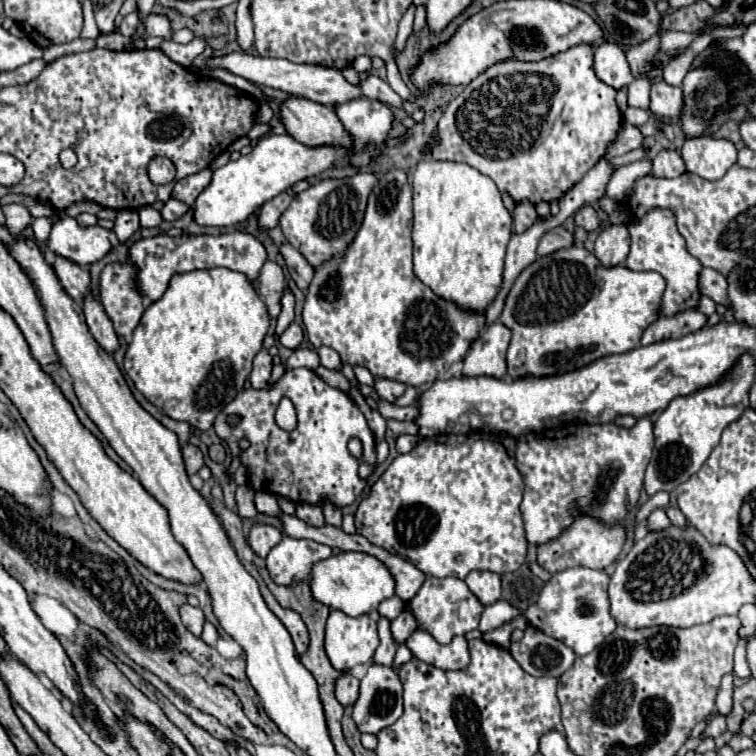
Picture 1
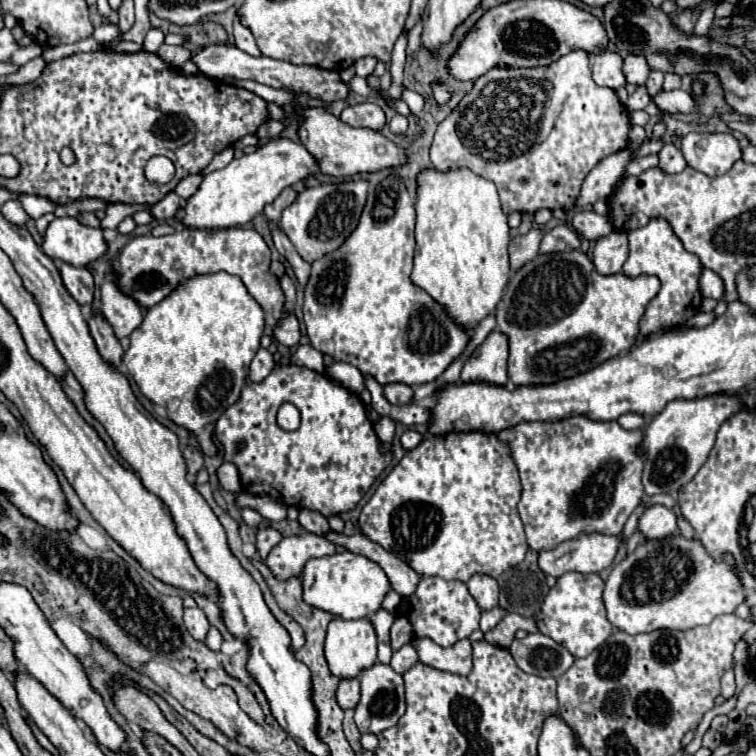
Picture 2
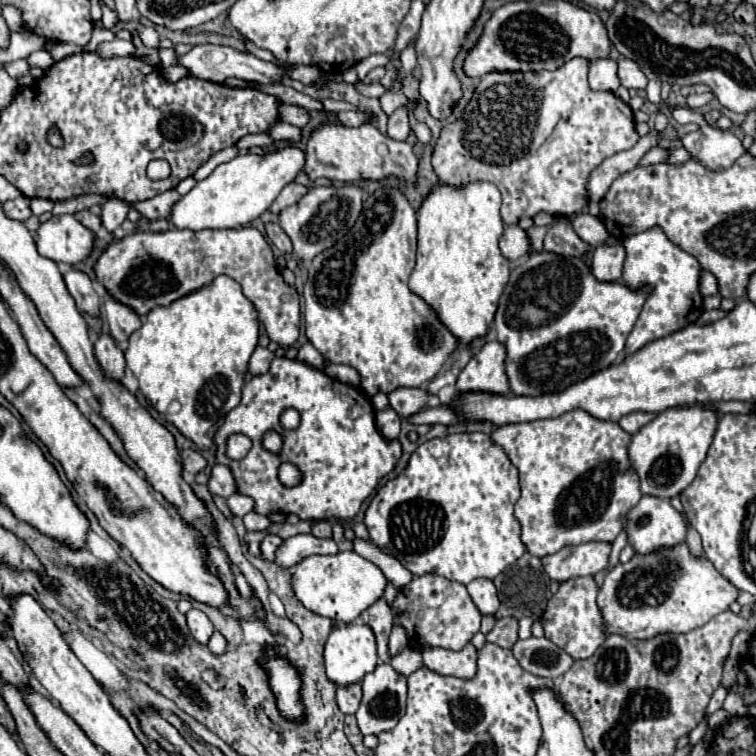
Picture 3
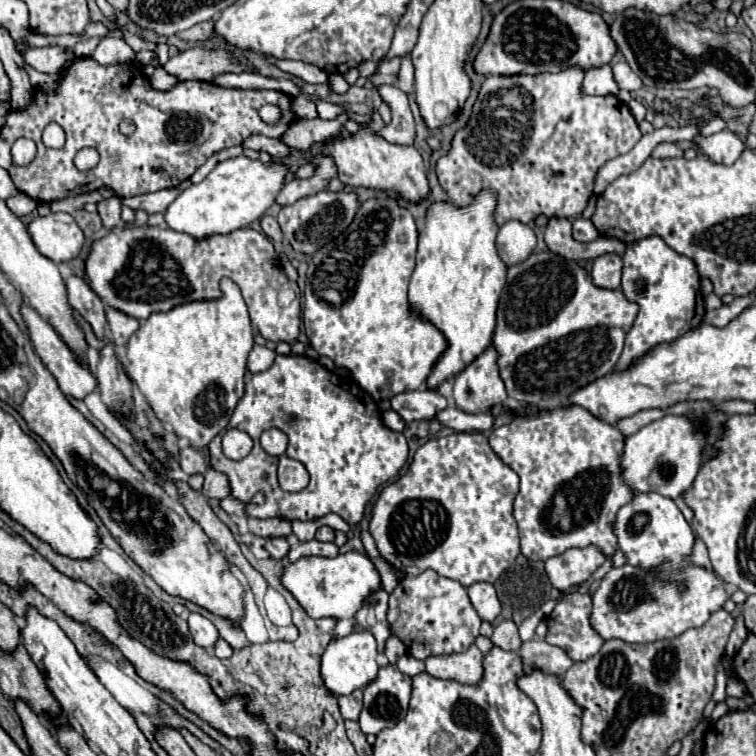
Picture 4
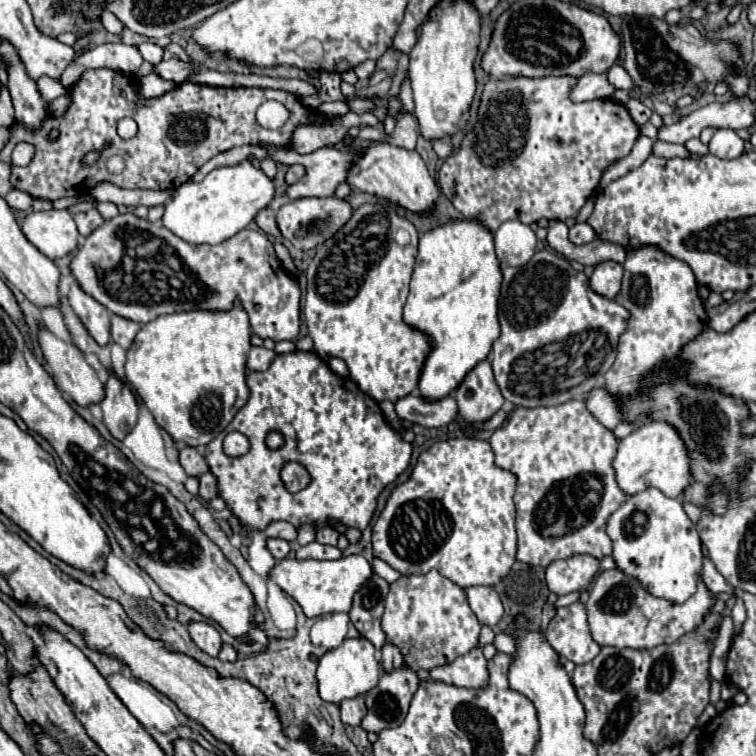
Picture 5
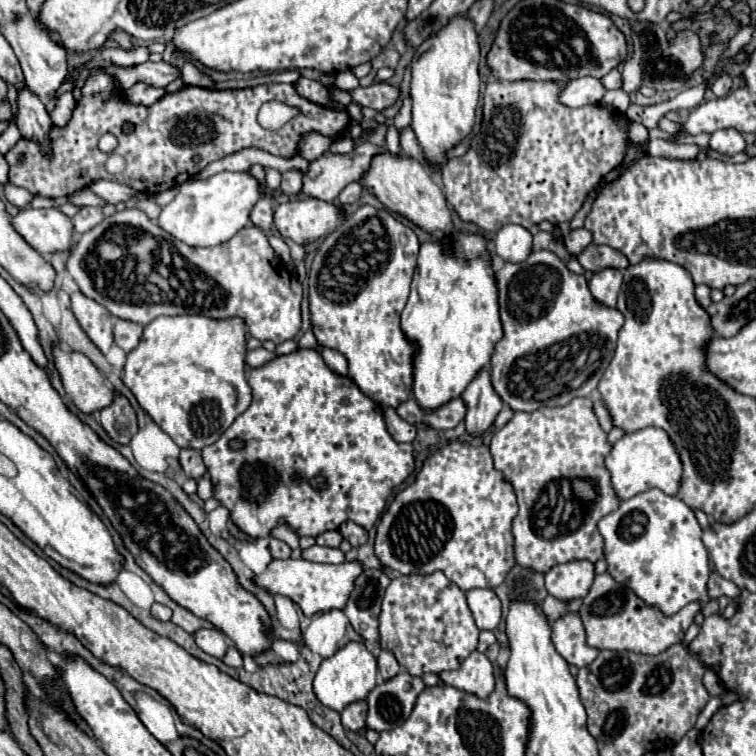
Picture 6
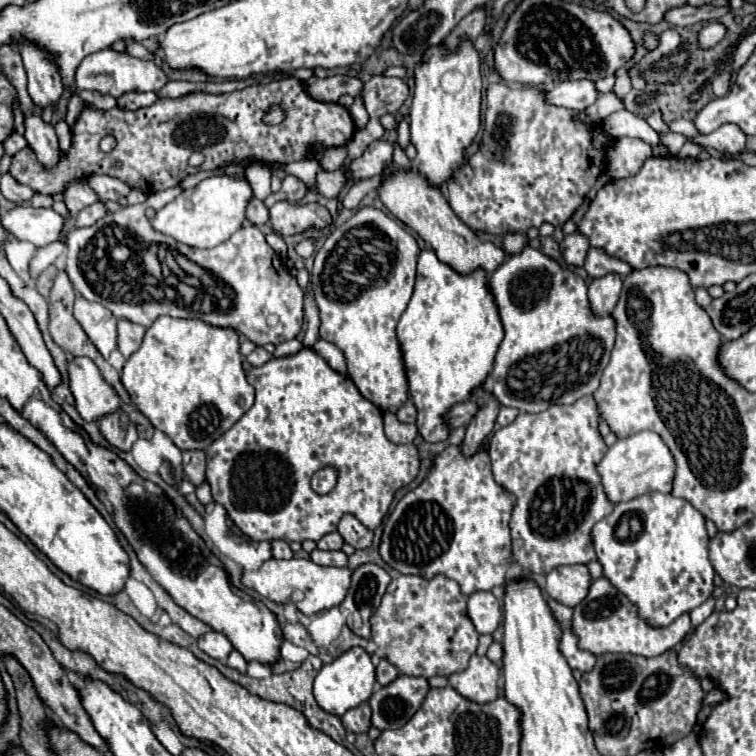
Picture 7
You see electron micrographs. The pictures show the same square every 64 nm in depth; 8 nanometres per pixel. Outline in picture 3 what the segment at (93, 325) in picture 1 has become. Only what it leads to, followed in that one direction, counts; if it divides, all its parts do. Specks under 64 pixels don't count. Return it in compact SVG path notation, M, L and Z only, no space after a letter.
M100 332L94 342L94 350L96 350L96 358L98 358L98 364L102 366L104 374L108 378L120 382L124 378L124 368L126 368L124 352L116 346L112 336L106 332Z

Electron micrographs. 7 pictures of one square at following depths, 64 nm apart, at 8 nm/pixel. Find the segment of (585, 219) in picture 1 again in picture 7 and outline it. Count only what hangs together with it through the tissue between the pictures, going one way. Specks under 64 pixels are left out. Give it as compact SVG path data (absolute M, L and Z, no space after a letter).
M580 232L568 234L564 238L564 242L560 244L560 252L562 252L566 264L576 264L576 266L582 266L584 264L584 258L586 258L588 248L590 248L588 238L584 234L580 234Z

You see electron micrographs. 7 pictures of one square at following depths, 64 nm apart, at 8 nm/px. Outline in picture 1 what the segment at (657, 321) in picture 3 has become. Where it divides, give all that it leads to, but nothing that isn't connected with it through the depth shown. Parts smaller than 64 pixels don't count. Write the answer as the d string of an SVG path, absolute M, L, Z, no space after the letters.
M652 208L646 212L644 218L628 226L632 246L626 258L626 266L630 270L654 270L666 278L666 292L662 298L660 314L672 316L682 310L690 310L698 306L700 292L698 292L698 274L702 264L686 250L686 242L676 228L676 216L668 212L668 208Z

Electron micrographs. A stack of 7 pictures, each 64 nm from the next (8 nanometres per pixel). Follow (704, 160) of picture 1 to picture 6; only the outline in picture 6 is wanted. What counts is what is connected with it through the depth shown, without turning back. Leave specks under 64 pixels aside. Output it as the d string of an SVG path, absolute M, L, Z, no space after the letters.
M726 128L726 130L718 130L712 134L710 138L710 150L726 154L726 156L734 156L738 152L744 150L744 138L738 130L734 128Z

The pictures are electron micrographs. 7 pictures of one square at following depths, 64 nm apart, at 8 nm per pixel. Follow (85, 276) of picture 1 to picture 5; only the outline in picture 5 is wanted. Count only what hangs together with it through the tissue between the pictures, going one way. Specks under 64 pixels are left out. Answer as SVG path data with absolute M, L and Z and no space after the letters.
M74 282L70 286L68 302L74 308L74 312L78 314L78 318L84 322L88 332L92 334L92 338L100 346L106 346L110 342L110 318L112 318L112 314L100 302L96 302L90 294L86 294L78 282Z

